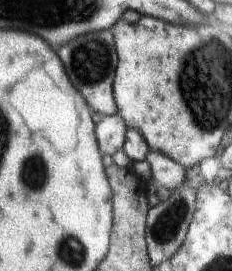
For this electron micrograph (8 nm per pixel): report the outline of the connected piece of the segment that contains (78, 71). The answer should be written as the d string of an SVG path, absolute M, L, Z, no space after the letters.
M112 29L93 31L72 38L56 49L72 85L79 90L91 110L99 114L114 115L118 108L114 99L113 81L118 54Z

